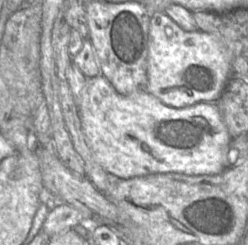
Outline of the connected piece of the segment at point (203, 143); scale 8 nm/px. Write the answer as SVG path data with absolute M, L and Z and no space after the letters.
M95 76L86 78L78 113L87 145L109 176L130 179L159 173L217 175L226 169L225 155L232 137L216 103L172 108L146 89L121 95L105 77Z

